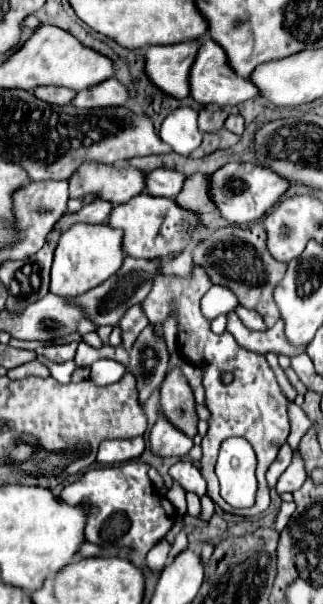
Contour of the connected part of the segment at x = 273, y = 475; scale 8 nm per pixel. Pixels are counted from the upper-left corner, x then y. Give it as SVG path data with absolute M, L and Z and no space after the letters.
M285 443L281 449L279 449L279 455L277 455L277 459L271 463L271 467L267 469L267 485L269 487L275 487L275 483L277 483L277 479L279 479L279 475L289 467L289 463L291 463L291 447Z

